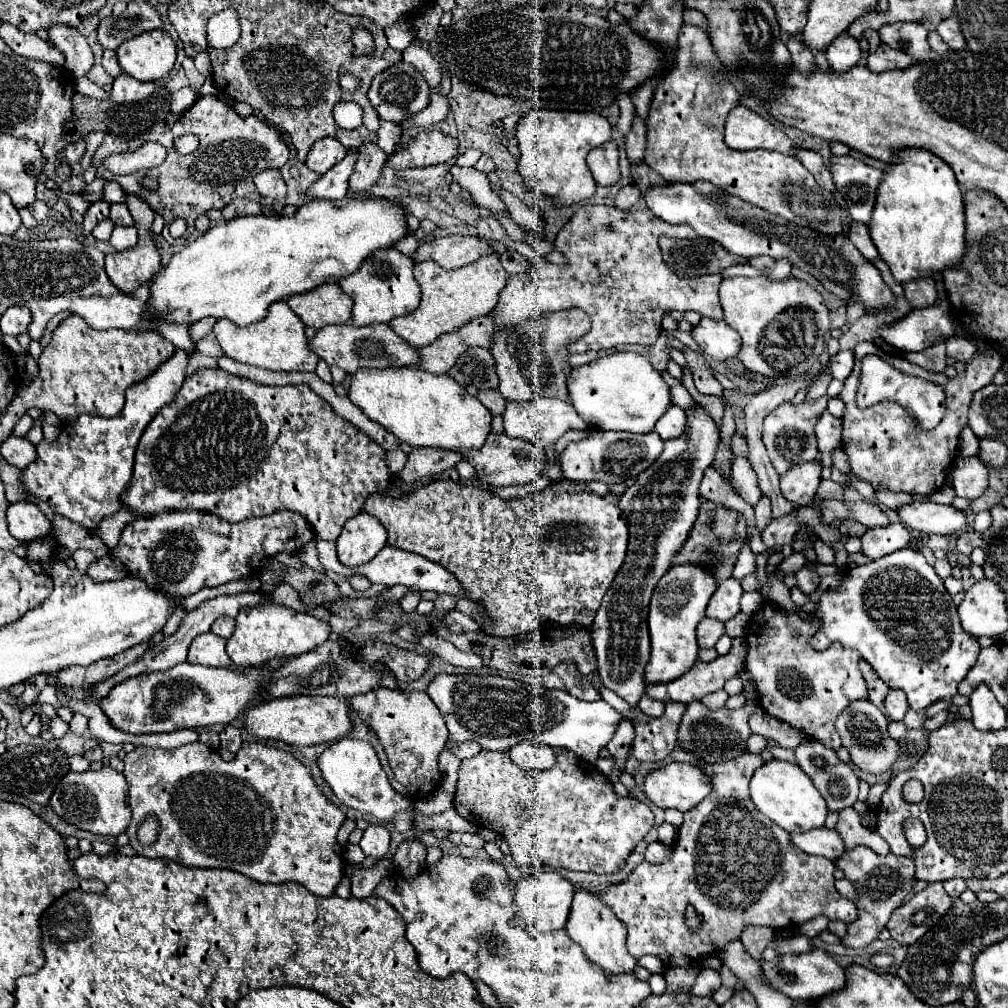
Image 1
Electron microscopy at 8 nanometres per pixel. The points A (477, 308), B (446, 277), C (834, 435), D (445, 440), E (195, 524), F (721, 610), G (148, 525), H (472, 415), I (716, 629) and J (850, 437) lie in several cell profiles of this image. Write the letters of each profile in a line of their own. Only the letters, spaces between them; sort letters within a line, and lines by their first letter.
A B
C
D H
E G
F
I
J

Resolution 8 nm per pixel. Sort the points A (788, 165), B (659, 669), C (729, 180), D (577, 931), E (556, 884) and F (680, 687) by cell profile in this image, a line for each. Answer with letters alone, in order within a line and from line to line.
A C
B
D
E
F

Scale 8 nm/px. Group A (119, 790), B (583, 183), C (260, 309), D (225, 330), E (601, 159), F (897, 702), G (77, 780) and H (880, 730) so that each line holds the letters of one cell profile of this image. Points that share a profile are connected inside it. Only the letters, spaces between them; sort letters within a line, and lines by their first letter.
A G
B
C
D
E
F
H

